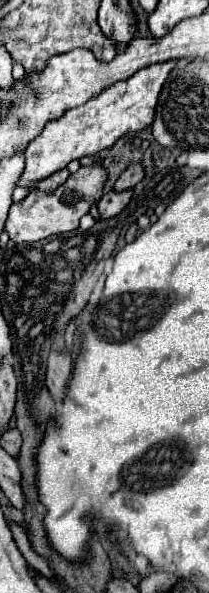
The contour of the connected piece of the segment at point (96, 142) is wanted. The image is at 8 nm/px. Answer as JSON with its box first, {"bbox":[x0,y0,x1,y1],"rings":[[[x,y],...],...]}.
{"bbox":[19,60,179,186],"rings":[[[169,60],[163,64],[153,64],[139,70],[131,78],[117,82],[103,90],[97,98],[91,98],[83,106],[67,110],[59,120],[49,122],[43,132],[29,142],[25,150],[25,174],[21,176],[19,186],[33,186],[37,180],[47,178],[49,174],[63,170],[71,160],[79,160],[89,154],[97,154],[113,146],[125,134],[137,134],[153,124],[155,106],[161,94],[161,88],[169,72],[177,66],[179,60]]]}

